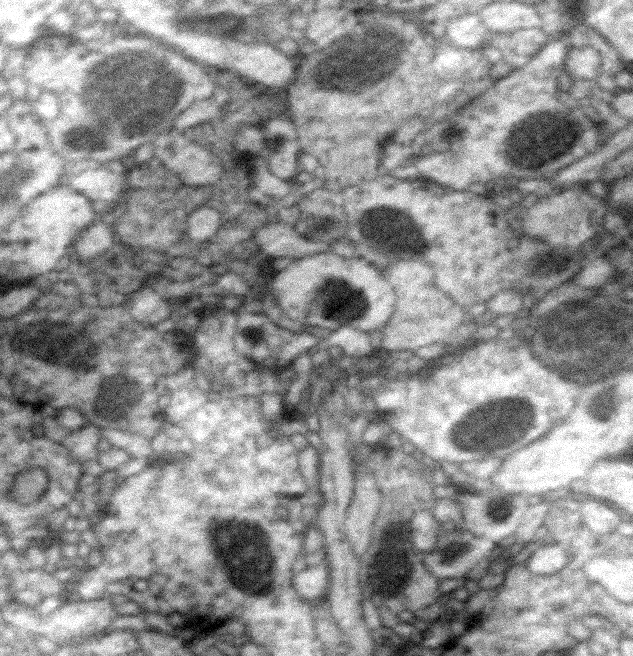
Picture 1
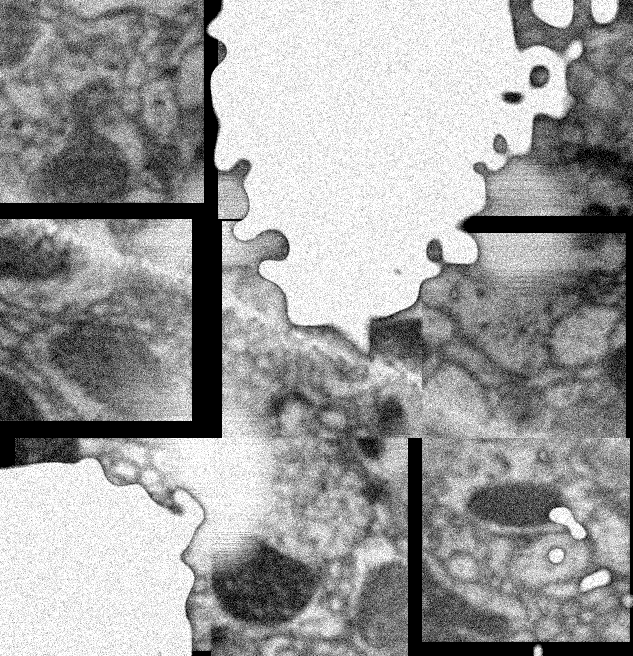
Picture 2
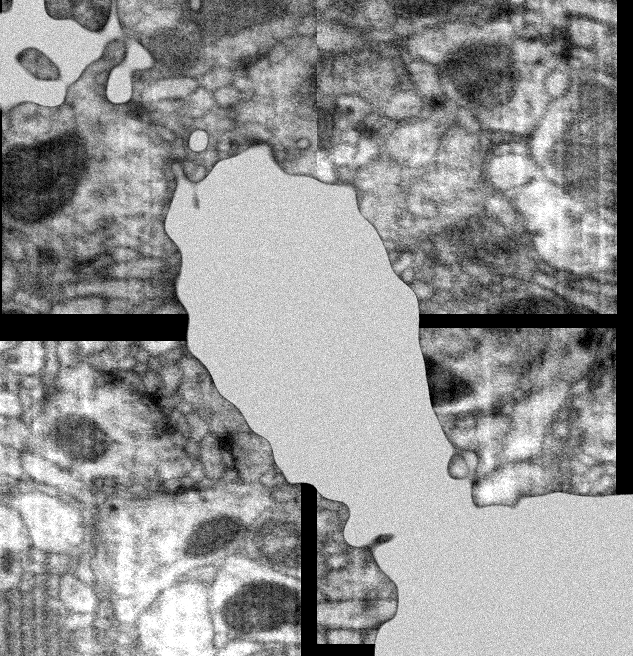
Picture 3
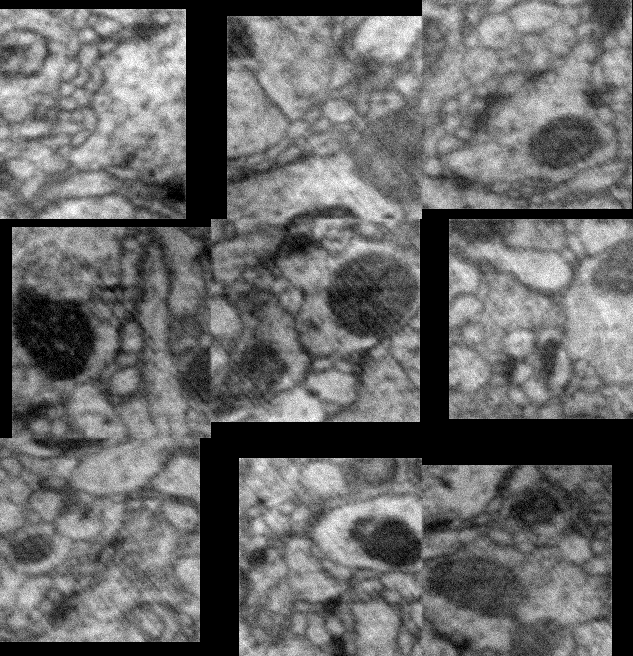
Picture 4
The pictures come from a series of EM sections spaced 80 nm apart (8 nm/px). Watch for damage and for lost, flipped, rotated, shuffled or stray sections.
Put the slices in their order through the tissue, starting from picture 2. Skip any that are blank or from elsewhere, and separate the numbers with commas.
2, 3, 4, 1

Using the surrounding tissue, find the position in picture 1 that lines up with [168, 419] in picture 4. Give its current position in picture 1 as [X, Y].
[356, 627]

